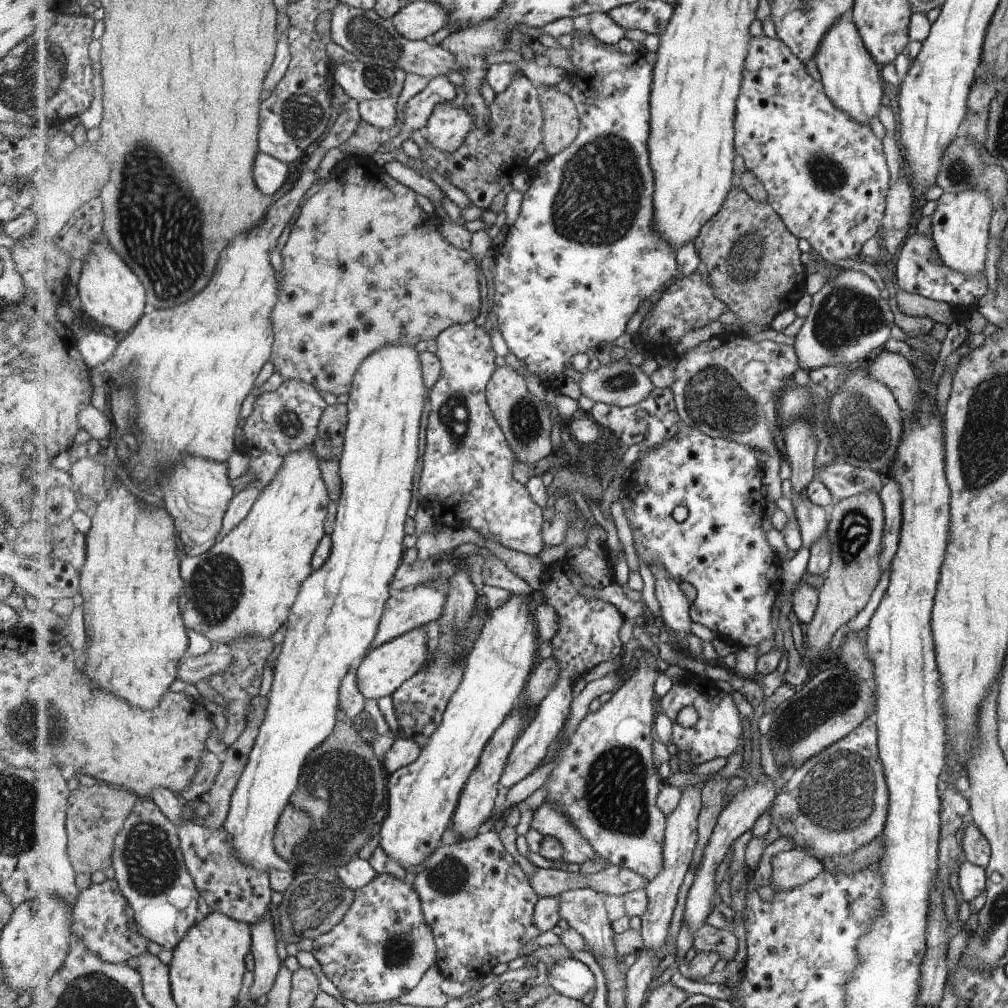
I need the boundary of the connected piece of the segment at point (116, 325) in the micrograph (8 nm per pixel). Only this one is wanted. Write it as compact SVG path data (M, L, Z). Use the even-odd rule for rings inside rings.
M109 242L95 245L90 256L83 262L75 297L77 311L83 312L98 325L117 334L133 331L145 312L145 286L128 264L123 262L123 258L115 254Z

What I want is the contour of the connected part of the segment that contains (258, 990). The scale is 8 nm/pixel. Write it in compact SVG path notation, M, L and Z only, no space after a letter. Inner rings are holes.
M271 912L252 928L252 954L256 967L254 981L247 990L250 1000L255 1004L261 996L269 996L280 976L281 958L277 954L277 934L273 928Z

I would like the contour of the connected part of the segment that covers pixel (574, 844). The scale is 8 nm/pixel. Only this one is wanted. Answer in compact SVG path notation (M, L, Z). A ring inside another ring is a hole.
M551 801L543 804L537 812L535 812L535 820L533 820L533 828L539 830L543 837L556 837L564 847L564 852L558 860L547 860L539 855L539 853L529 852L527 860L537 868L553 868L560 869L565 864L571 864L575 861L579 866L586 861L597 861L598 855L591 847L591 844L577 831L577 828L565 817L565 814L560 810L560 807Z

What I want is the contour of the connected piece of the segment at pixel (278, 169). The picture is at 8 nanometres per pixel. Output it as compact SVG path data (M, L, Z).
M261 151L256 159L254 179L265 195L273 196L287 184L291 172L292 168L288 163Z

